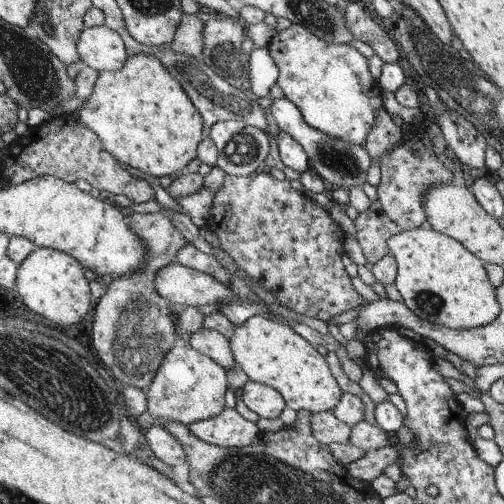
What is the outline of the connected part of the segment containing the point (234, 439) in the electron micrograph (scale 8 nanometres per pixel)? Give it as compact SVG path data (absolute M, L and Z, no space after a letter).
M234 407L224 409L214 418L188 426L198 438L219 447L245 447L258 437L258 426L245 419Z

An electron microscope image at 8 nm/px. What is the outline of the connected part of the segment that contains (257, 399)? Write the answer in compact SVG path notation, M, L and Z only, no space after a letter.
M247 381L242 390L242 400L250 410L262 418L278 418L287 403L274 387L256 381Z

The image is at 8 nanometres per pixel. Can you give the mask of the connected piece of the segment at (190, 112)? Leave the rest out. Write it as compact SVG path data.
M136 53L116 72L102 71L96 79L88 100L70 117L78 119L95 132L103 147L120 163L128 164L150 176L166 176L185 172L188 163L197 157L197 146L204 137L203 118L192 104L184 87L168 72L162 61L154 55Z

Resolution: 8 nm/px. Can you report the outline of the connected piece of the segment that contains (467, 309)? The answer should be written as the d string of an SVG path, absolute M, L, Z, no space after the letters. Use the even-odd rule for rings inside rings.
M418 227L389 238L388 248L397 262L395 284L401 300L421 320L468 330L491 323L501 313L487 265L455 238Z

